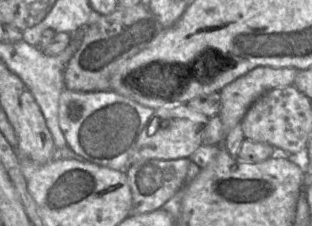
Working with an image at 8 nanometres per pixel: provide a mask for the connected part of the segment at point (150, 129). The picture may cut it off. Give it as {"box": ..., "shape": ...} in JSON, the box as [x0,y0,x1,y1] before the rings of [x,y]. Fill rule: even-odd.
{"box":[129,102,209,165],"shape":[[[169,102],[157,109],[144,126],[129,158],[129,165],[146,160],[176,160],[190,158],[202,145],[209,118],[180,102]]]}

